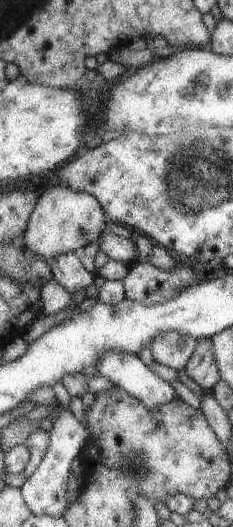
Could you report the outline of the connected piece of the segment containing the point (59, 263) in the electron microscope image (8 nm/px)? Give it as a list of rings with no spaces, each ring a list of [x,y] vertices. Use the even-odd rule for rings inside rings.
[[[64,253],[62,257],[54,257],[49,261],[54,278],[64,285],[72,295],[80,288],[85,289],[94,283],[96,273],[90,273],[81,261],[80,253]]]

